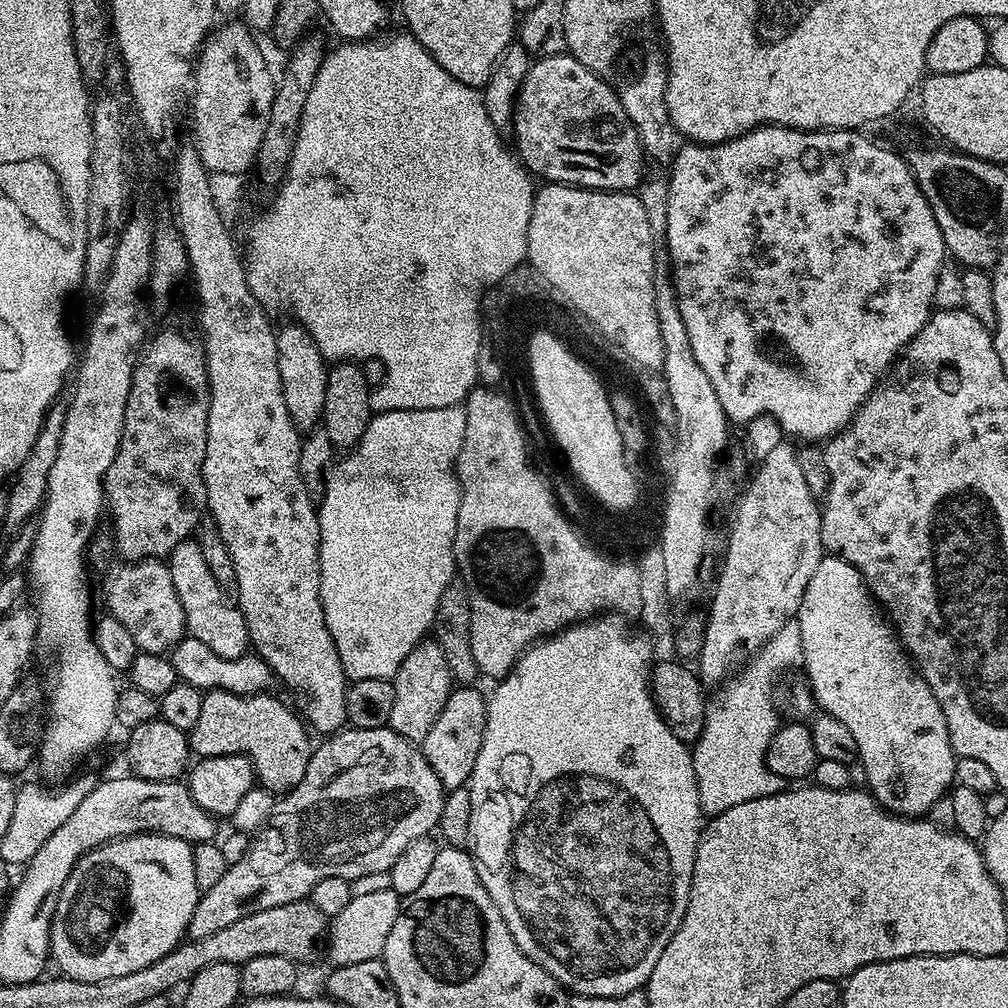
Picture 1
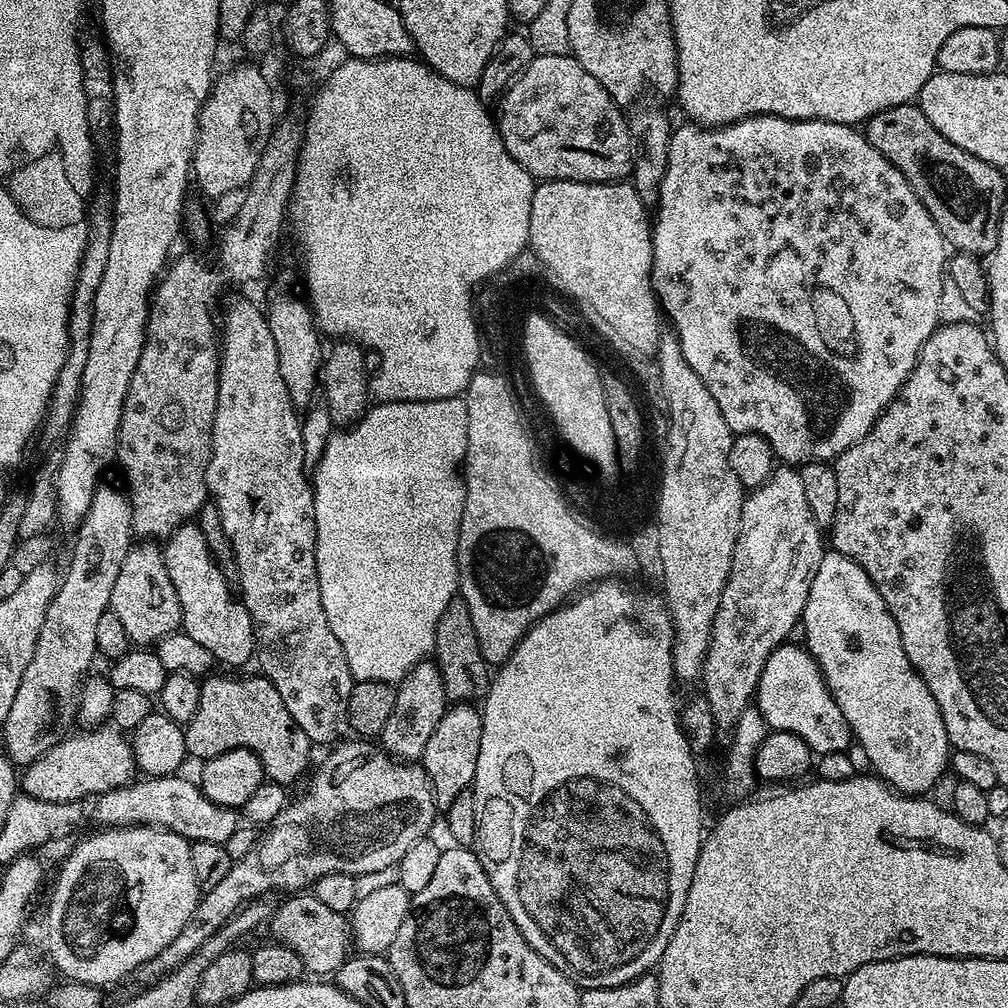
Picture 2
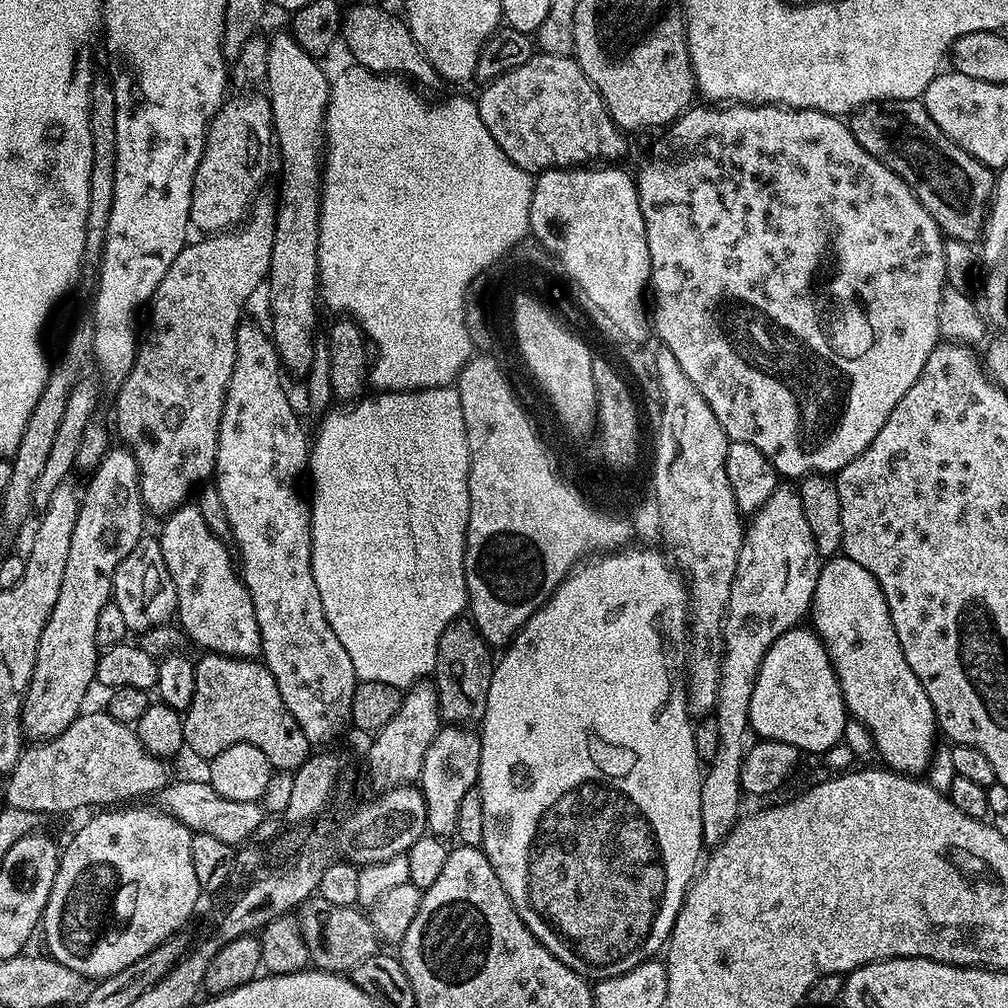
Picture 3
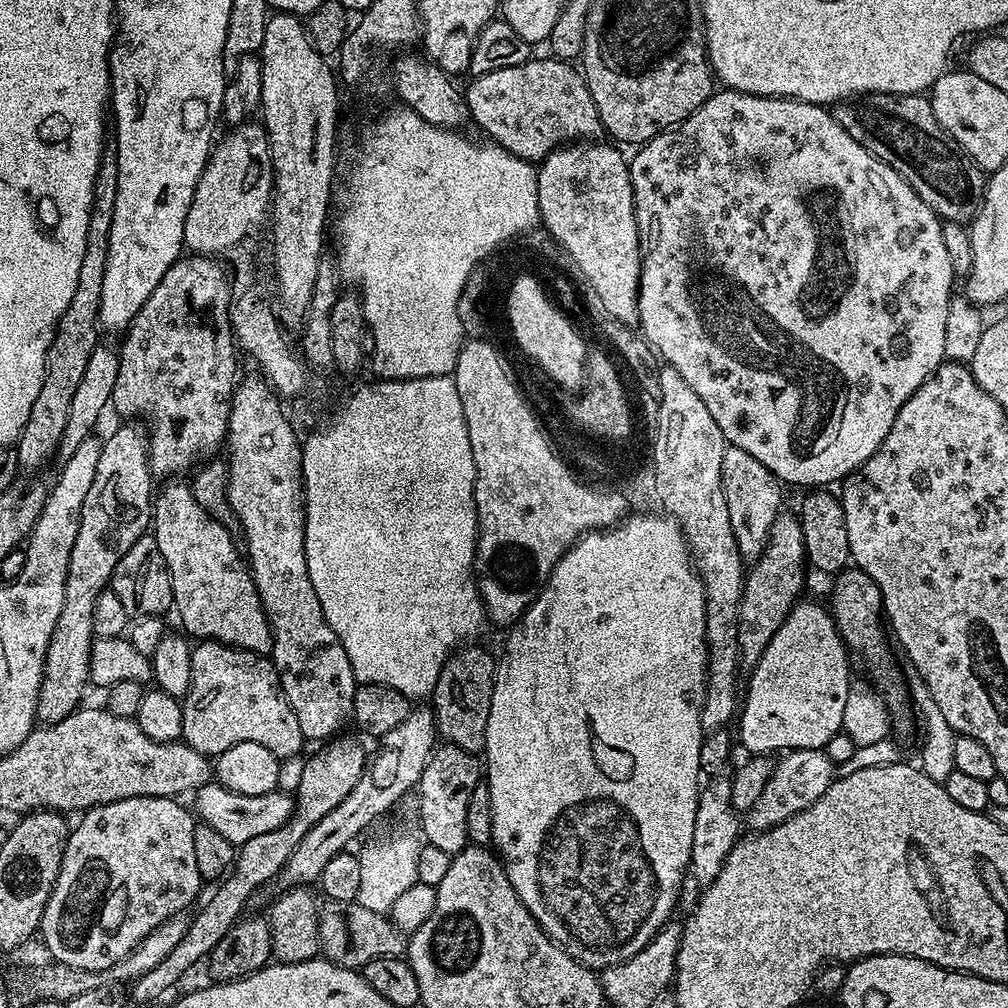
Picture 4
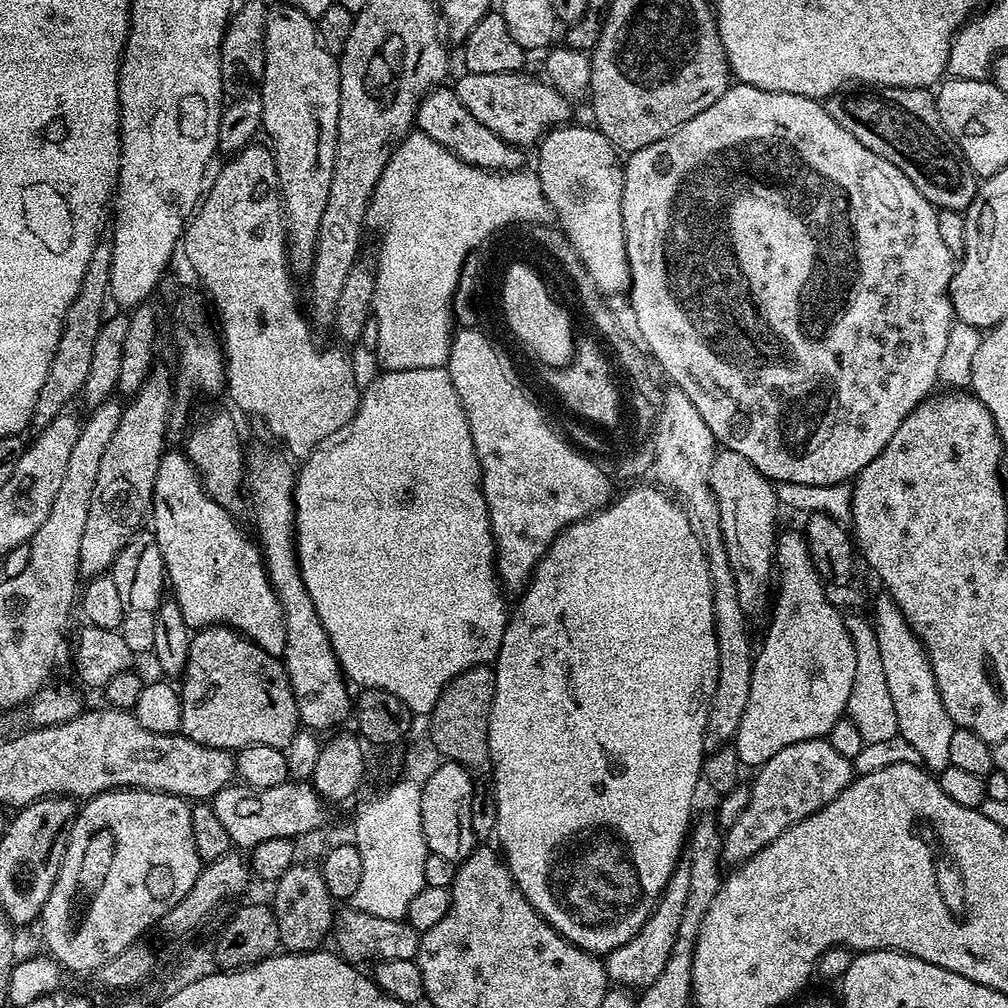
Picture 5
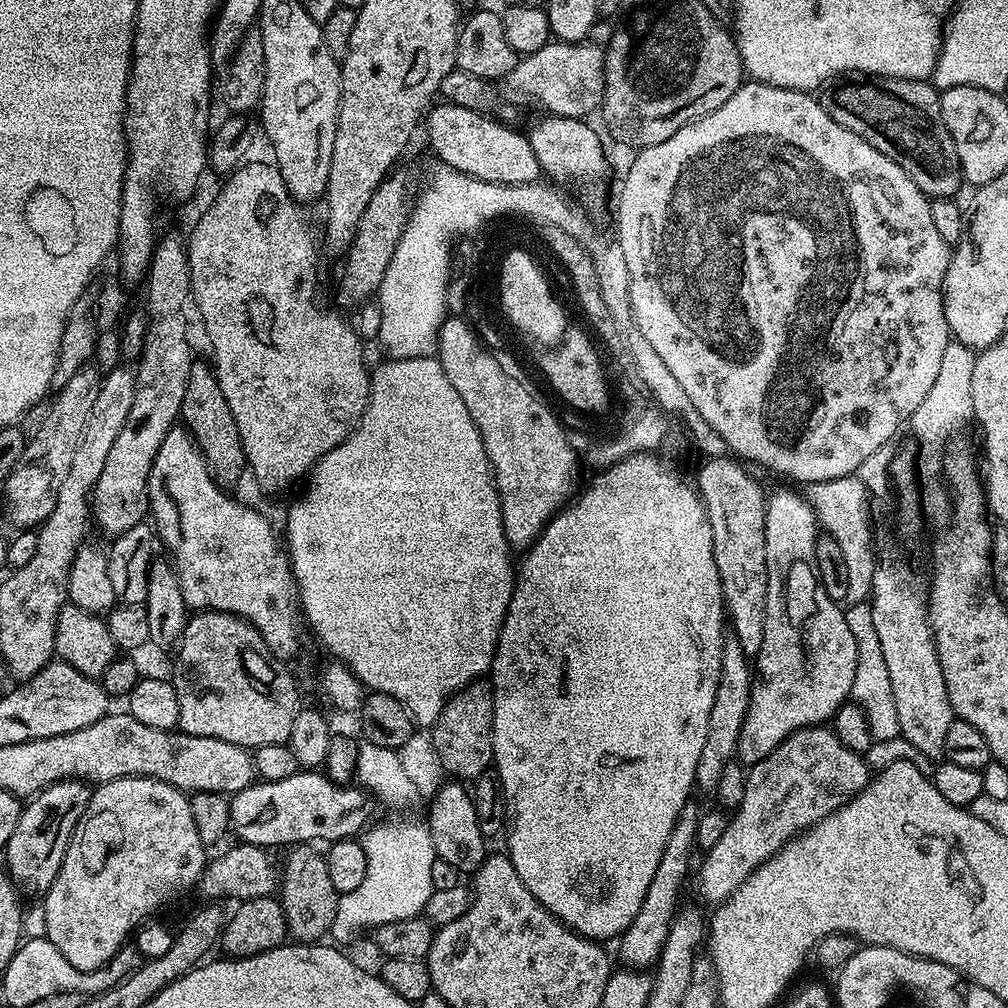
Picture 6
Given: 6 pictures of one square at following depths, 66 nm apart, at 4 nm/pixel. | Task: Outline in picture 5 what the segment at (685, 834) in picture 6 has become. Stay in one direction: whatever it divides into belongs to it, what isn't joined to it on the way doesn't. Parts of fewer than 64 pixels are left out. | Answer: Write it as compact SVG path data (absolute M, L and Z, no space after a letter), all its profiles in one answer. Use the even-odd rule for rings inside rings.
M681 858L677 860L662 890L660 900L654 906L650 918L646 918L642 930L638 930L638 934L634 934L634 938L630 938L630 942L626 942L621 948L607 953L604 968L608 972L609 981L628 990L635 990L634 988L643 990L651 986L662 970L666 969L666 960L670 958L675 939L678 937L678 928L681 925L682 912L686 907L689 885L690 862L686 858Z

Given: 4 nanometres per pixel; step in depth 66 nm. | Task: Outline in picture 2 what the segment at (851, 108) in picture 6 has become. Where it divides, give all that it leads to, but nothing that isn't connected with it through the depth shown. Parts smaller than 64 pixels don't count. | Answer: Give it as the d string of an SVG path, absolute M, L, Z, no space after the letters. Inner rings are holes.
M912 102L874 114L866 122L866 135L870 146L904 175L955 251L984 258L995 250L1000 218L1005 211L1005 173L1001 169L974 158L974 154L966 154L954 142L942 138L930 118L924 116L923 107Z

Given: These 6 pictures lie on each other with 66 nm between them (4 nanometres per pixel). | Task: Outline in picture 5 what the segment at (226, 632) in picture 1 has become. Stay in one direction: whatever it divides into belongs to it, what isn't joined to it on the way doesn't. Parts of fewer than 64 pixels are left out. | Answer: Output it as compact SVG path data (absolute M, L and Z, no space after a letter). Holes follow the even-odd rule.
M165 451L163 458L160 459L158 466L158 474L154 478L154 490L152 491L152 507L150 509L150 531L158 542L158 550L162 550L162 562L164 563L164 571L166 573L167 583L170 585L171 595L174 597L178 610L182 610L182 618L187 622L189 629L199 630L201 628L210 628L213 626L223 626L232 628L236 632L241 632L247 640L254 642L262 650L266 650L266 654L280 658L283 657L286 650L286 626L284 625L284 611L278 602L278 598L274 594L272 584L268 581L268 571L264 568L264 554L260 551L259 543L251 535L244 536L244 532L239 528L237 517L232 516L226 510L222 510L222 506L218 506L218 502L214 502L214 498L210 498L204 493L204 487L200 481L200 475L196 473L196 468L192 465L191 460L183 451L172 452Z

